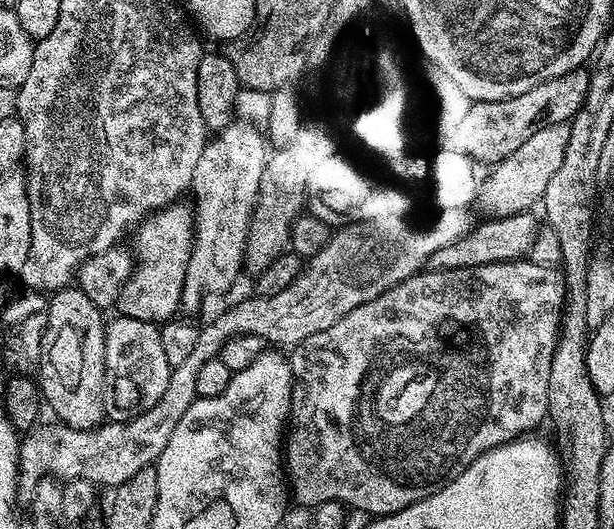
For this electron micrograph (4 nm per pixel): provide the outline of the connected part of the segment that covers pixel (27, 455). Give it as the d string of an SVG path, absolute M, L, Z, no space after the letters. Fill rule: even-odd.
M452 209L438 212L437 218L427 222L426 225L412 225L409 222L410 218L404 216L395 219L365 221L362 225L346 225L338 228L330 236L329 244L323 247L323 251L308 258L300 275L287 287L283 287L279 295L270 297L250 295L246 301L237 301L230 309L223 310L214 321L207 322L205 326L202 324L198 328L198 343L192 348L191 355L179 366L172 368L166 391L149 410L143 411L129 421L110 420L91 430L73 430L62 423L54 423L55 425L41 423L28 430L20 442L21 454L17 468L18 494L25 499L31 498L36 491L37 484L48 477L61 483L73 481L78 477L98 487L104 487L104 485L116 487L127 483L131 475L136 475L138 471L150 468L157 462L163 447L167 447L171 434L175 432L179 419L183 419L187 407L191 407L191 403L198 398L195 391L195 375L199 375L199 369L203 367L203 363L220 358L221 350L232 337L258 337L273 347L285 347L281 345L292 347L319 331L327 331L336 321L343 319L347 311L355 311L355 307L363 303L371 303L371 299L383 295L383 291L422 272L428 266L431 255L435 255L435 251L439 251L441 247L448 247L450 243L455 243L467 236L475 225L471 214L469 209Z

